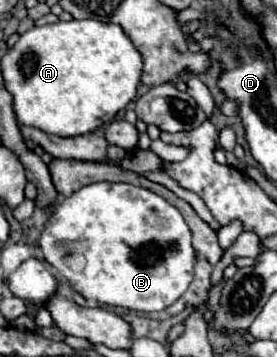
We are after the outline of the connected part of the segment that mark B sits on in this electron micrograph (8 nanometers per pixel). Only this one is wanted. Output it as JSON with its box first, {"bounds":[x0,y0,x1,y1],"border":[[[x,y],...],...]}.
{"bounds":[38,183,196,313],"border":[[[92,183],[66,197],[46,221],[38,245],[44,259],[82,297],[108,307],[124,307],[140,313],[162,311],[184,295],[194,277],[196,251],[180,211],[164,197],[130,183]]]}

